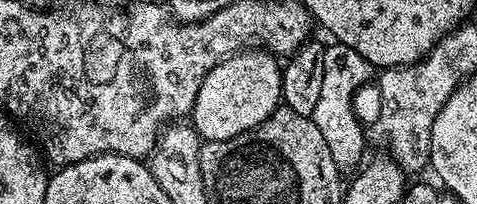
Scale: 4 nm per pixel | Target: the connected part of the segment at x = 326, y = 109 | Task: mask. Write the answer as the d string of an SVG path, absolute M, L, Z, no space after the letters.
M332 42L325 47L325 61L323 63L323 77L322 77L322 91L319 92L318 106L315 107L314 112L312 114L312 121L314 122L314 126L318 126L318 130L322 130L322 138L326 138L326 146L330 146L330 154L334 158L334 162L339 166L341 170L348 170L348 168L352 168L356 163L363 161L365 159L364 156L364 128L360 125L360 120L356 117L356 91L359 90L360 87L363 86L364 83L367 82L368 79L371 78L373 72L374 76L374 65L371 64L369 60L366 58L362 58L362 54L358 54L358 50L350 50L350 46L346 46L345 44L341 44L339 42Z

